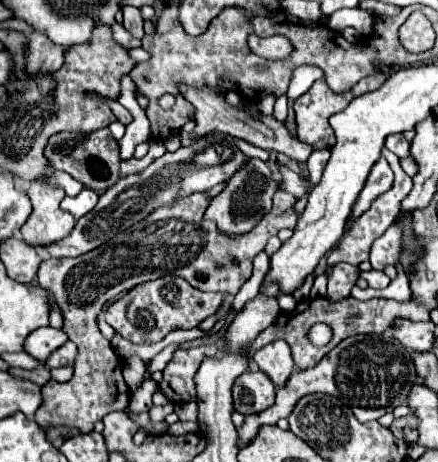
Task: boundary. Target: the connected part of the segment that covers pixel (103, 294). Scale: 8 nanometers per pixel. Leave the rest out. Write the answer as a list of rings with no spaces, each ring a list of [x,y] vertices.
[[[279,189],[273,199],[273,209],[265,215],[265,219],[261,219],[253,231],[231,239],[219,233],[213,221],[203,219],[203,213],[209,205],[207,195],[193,193],[181,201],[175,201],[173,205],[159,207],[147,219],[143,219],[143,223],[135,223],[87,255],[43,261],[37,281],[43,289],[49,289],[57,307],[61,309],[63,331],[71,341],[77,343],[79,355],[71,381],[49,381],[41,387],[43,405],[35,413],[35,421],[45,431],[49,431],[49,425],[71,425],[81,429],[81,433],[89,433],[93,431],[95,421],[103,419],[107,413],[125,411],[129,407],[131,391],[121,375],[123,363],[97,327],[97,315],[101,313],[105,301],[113,299],[121,291],[133,289],[139,283],[159,279],[163,275],[183,277],[201,291],[221,291],[235,295],[239,287],[251,277],[253,257],[265,249],[267,239],[277,235],[283,227],[295,227],[297,213],[293,211],[293,203],[295,197]]]

